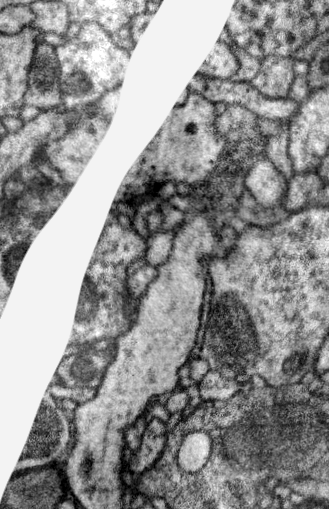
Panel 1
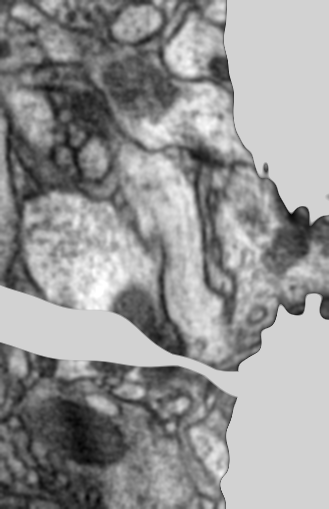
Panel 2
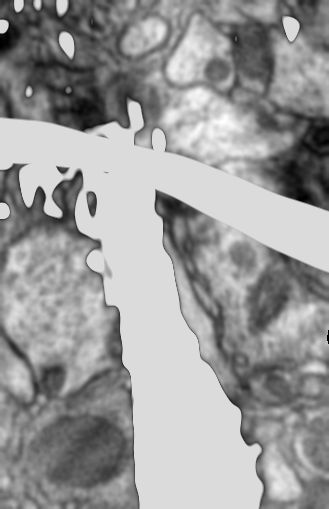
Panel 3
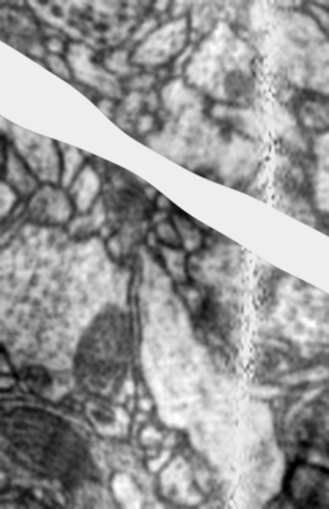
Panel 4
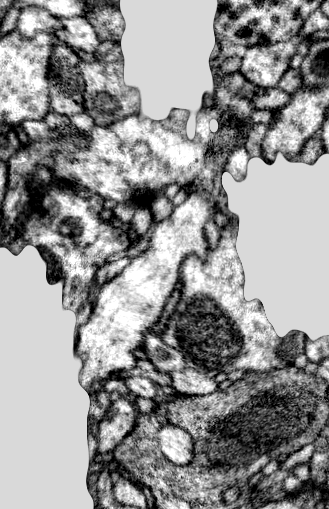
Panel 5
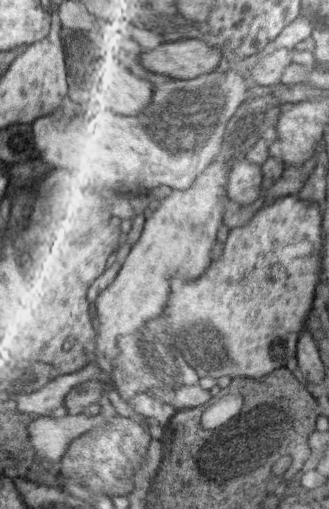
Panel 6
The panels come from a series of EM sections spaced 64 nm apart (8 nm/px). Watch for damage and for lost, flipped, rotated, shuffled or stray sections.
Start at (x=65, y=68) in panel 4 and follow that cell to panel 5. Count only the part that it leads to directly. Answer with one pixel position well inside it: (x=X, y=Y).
(x=289, y=83)

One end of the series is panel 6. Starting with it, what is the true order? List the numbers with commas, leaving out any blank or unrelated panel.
6, 2, 3, 5, 1, 4

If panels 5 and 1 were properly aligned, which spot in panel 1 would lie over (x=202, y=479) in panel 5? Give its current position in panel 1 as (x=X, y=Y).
(x=215, y=476)

